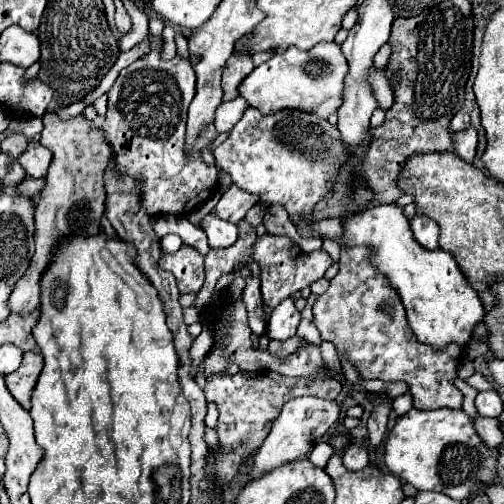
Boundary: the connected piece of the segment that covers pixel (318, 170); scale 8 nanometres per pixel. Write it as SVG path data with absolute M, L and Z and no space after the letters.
M248 107L224 143L214 149L214 157L234 185L258 195L260 203L284 207L298 233L310 239L316 205L330 193L328 181L344 167L348 145L342 141L338 127L316 113L282 109L266 117L258 109Z

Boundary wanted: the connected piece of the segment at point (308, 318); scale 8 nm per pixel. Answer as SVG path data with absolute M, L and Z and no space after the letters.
M311 293L307 299L306 307L301 312L301 321L297 329L297 335L304 338L314 345L320 345L322 342L320 333L313 324L312 306L317 299L317 295Z

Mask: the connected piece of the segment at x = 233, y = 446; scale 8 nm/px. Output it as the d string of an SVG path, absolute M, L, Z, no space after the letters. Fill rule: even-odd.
M240 371L236 375L224 373L220 377L208 377L208 385L204 389L206 399L214 401L220 411L218 425L216 425L218 447L210 449L208 463L206 463L206 469L208 469L210 477L214 479L214 487L222 489L236 477L238 469L262 445L264 437L270 431L272 421L278 417L278 413L286 401L302 397L302 395L338 399L340 391L342 391L342 383L332 377L326 377L326 375L280 377L280 373L274 373L274 371L256 371L256 373Z

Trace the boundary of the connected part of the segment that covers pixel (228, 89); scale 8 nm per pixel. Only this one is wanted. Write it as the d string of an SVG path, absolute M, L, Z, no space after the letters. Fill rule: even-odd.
M232 55L224 67L222 73L222 89L224 89L224 99L234 99L238 95L238 83L254 69L254 63L246 55Z

